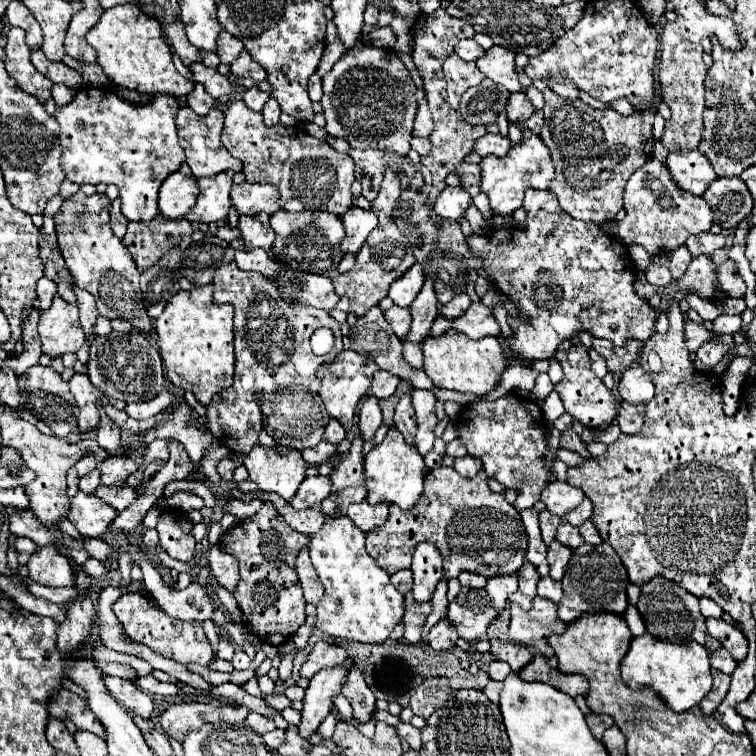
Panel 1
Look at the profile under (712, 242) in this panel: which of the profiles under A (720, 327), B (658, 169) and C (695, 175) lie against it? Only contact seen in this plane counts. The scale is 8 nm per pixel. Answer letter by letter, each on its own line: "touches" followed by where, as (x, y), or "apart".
A: apart
B: touches (694, 234)
C: apart

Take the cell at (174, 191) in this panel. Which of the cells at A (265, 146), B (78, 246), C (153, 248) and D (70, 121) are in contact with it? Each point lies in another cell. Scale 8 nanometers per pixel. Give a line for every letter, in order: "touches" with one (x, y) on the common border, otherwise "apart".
A: apart
B: apart
C: touches (170, 219)
D: touches (159, 189)

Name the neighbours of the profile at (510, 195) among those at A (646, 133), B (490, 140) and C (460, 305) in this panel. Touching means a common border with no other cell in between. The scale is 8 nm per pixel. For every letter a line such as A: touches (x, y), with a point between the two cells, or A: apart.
A: touches (551, 160)
B: touches (498, 156)
C: apart

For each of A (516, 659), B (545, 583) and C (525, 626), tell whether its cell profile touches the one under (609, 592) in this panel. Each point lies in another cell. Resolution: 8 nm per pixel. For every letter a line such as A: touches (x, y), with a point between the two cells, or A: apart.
A: apart
B: touches (562, 592)
C: touches (558, 616)

